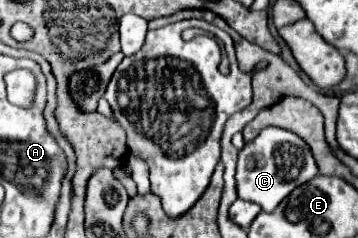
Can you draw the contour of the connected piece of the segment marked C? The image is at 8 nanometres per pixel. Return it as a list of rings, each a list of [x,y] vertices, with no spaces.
[[[266,127],[264,131],[260,131],[260,135],[252,141],[252,143],[246,143],[244,149],[240,151],[238,155],[238,169],[236,169],[236,189],[238,189],[238,197],[240,199],[246,199],[246,201],[254,201],[262,207],[262,211],[274,211],[278,207],[278,203],[292,191],[296,189],[298,185],[310,181],[312,177],[316,177],[318,173],[318,167],[312,159],[312,153],[308,149],[308,145],[298,137],[298,135],[292,135],[290,131],[284,131],[284,129],[278,129],[278,127]]]

